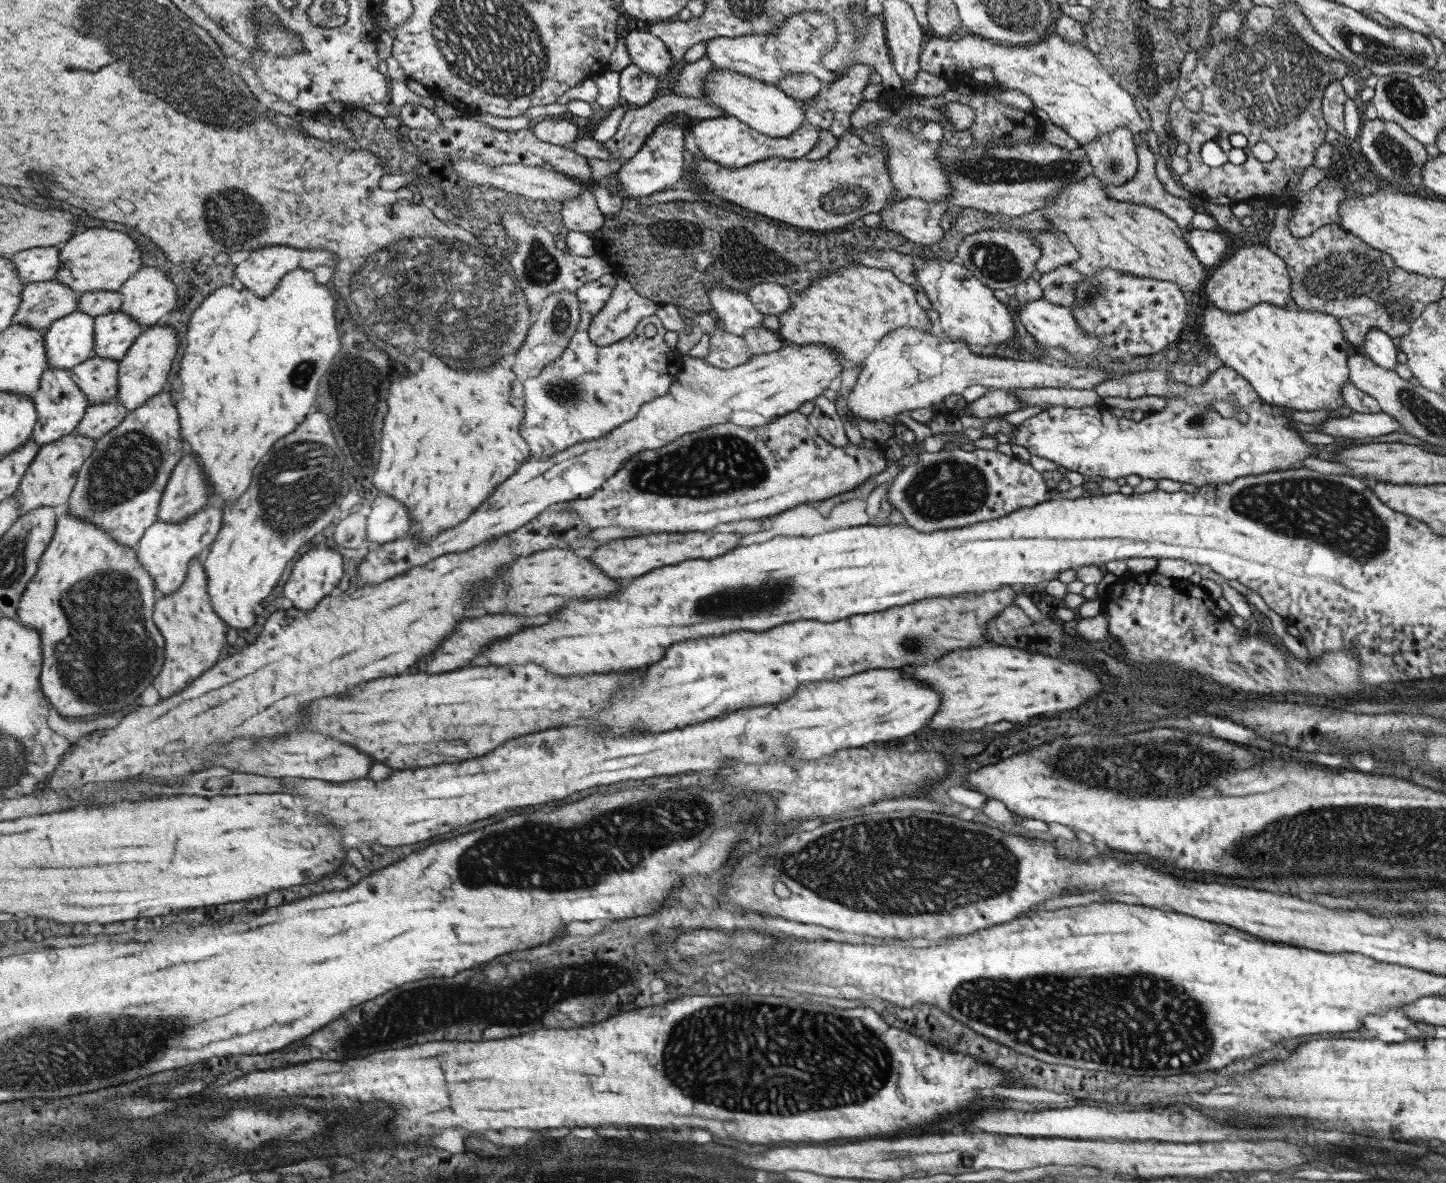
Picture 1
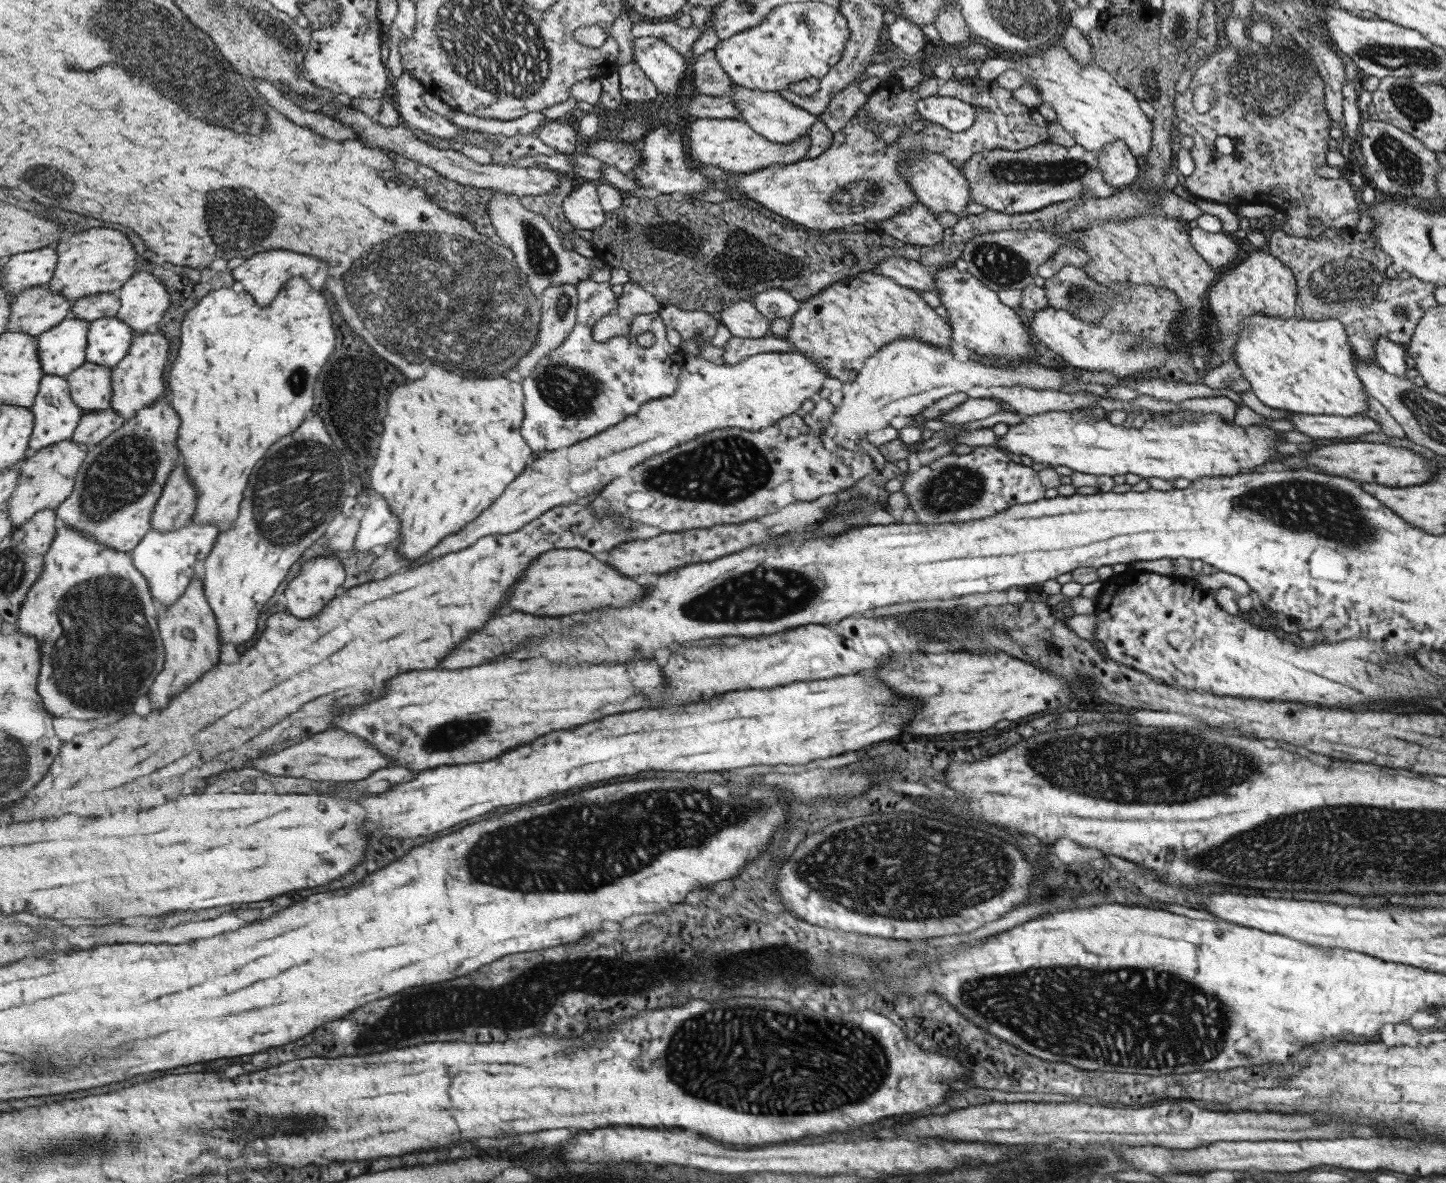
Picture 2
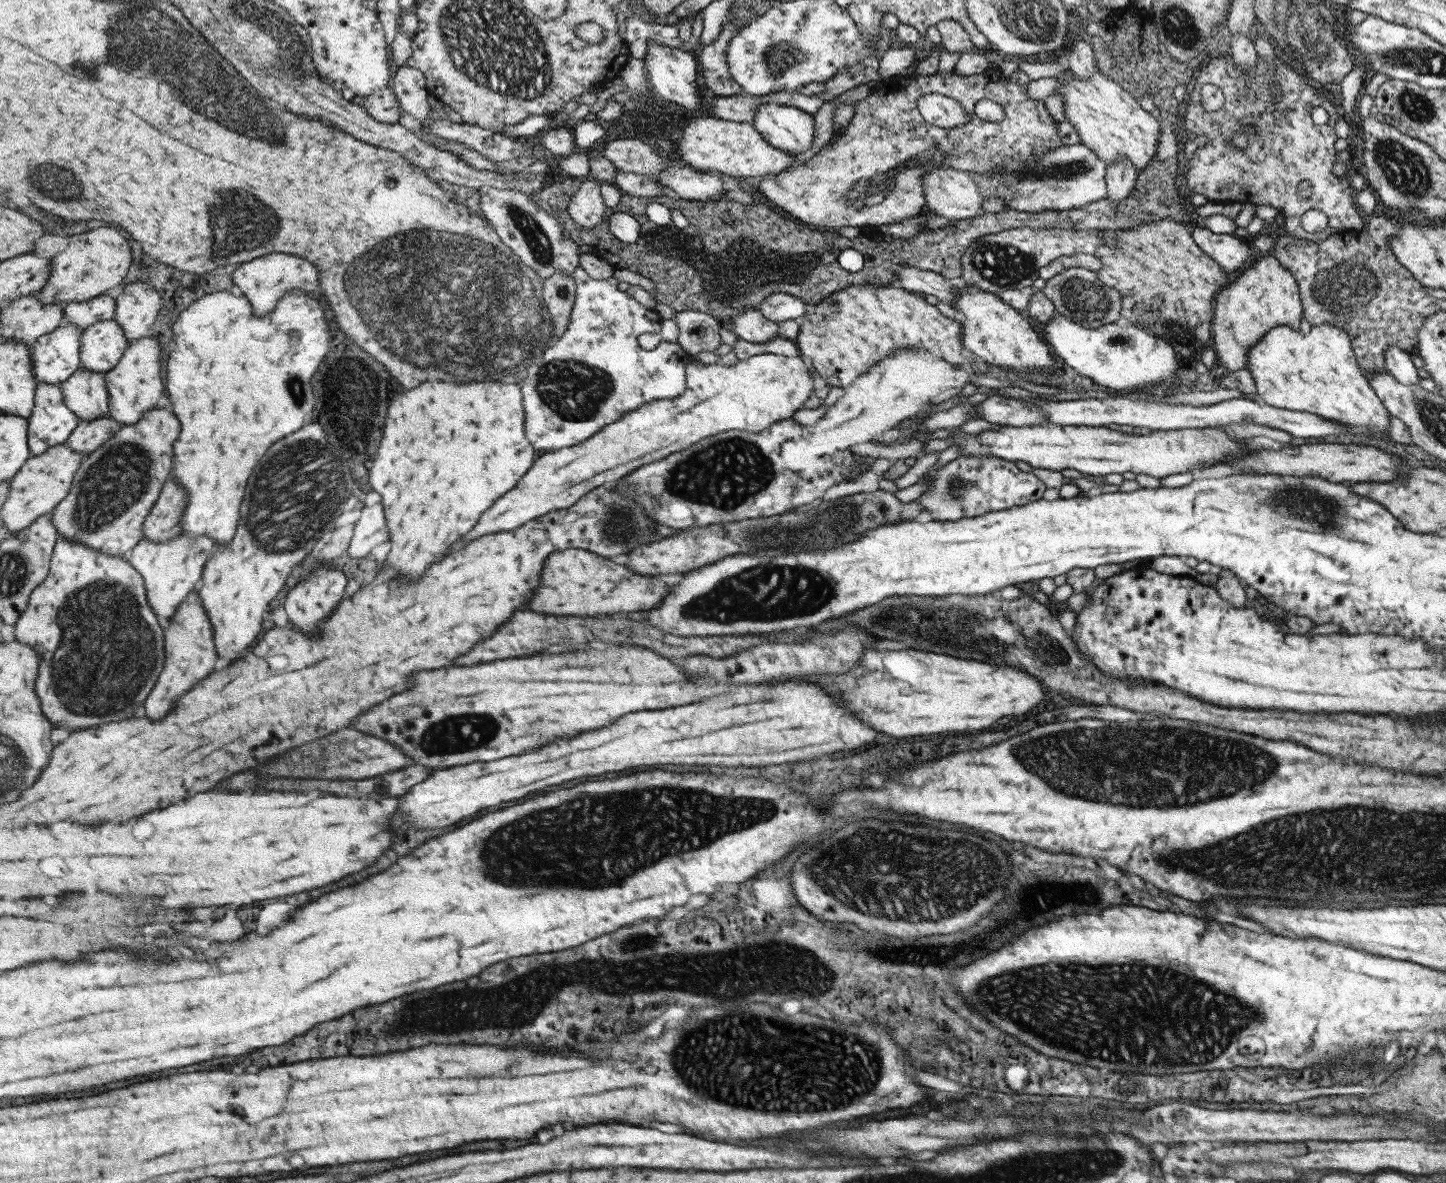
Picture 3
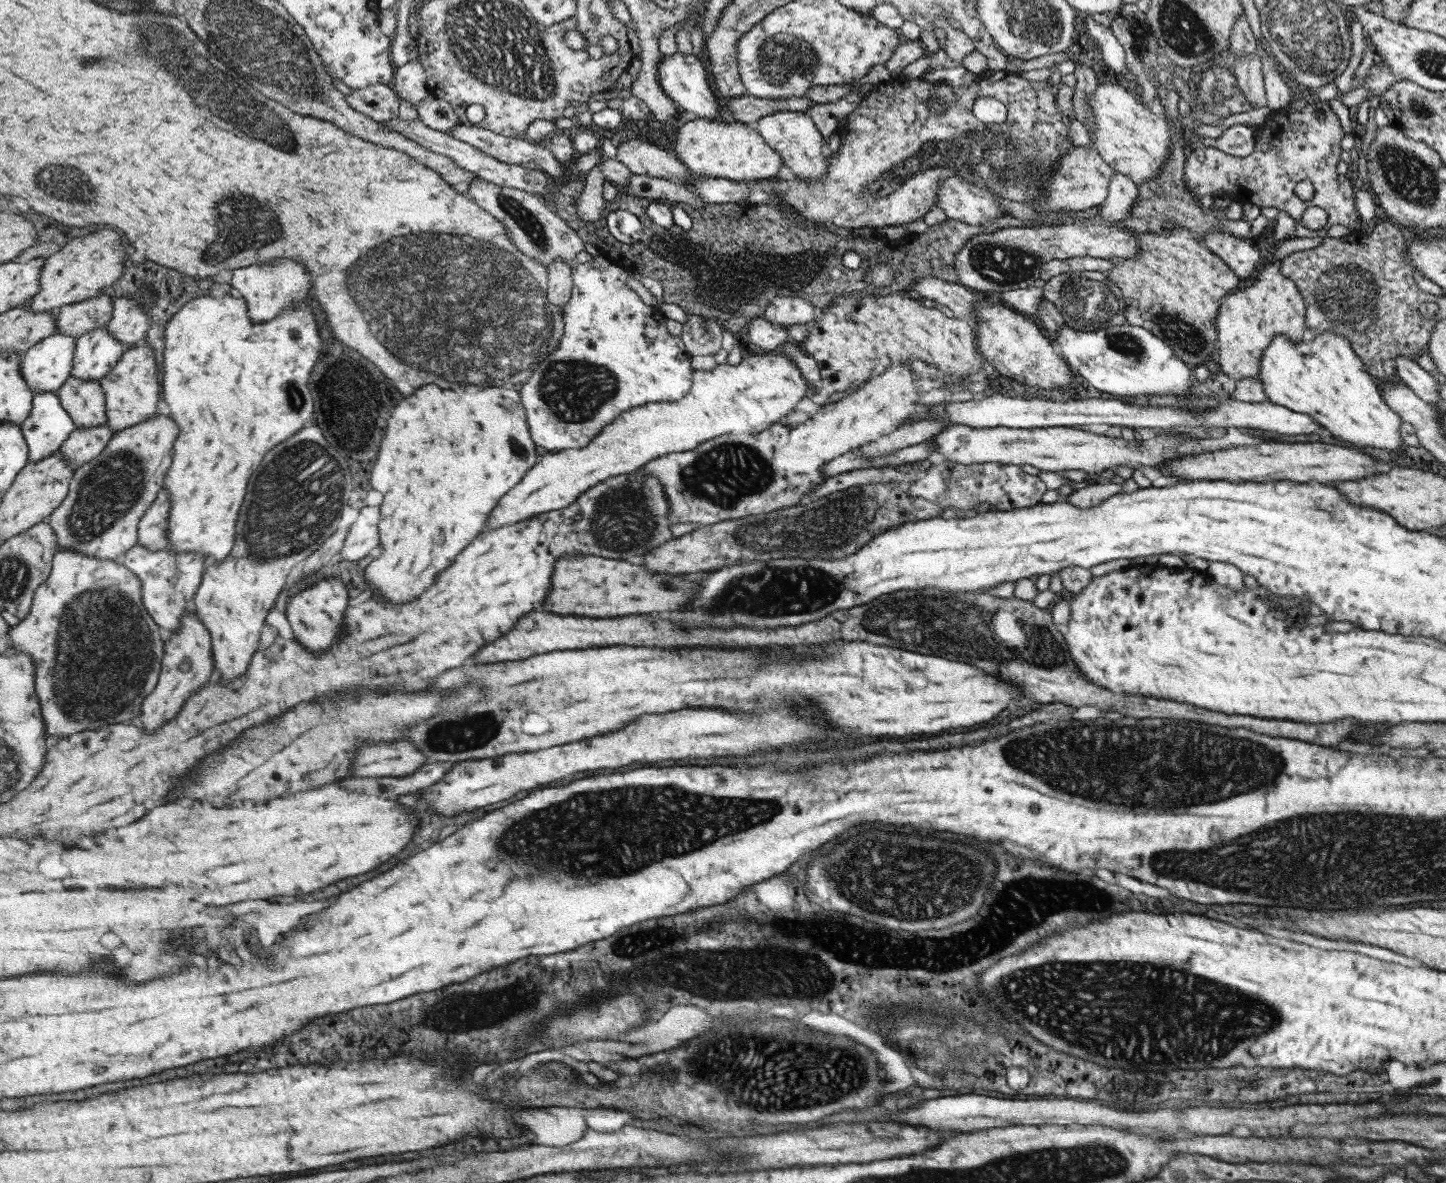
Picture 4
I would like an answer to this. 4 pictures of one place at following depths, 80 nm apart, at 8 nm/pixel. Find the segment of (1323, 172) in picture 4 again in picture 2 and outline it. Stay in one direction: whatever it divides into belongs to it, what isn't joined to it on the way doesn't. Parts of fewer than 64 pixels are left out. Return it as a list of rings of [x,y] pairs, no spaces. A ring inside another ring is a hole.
[[[1274,37],[1274,38],[1275,38],[1275,42],[1273,42],[1273,40],[1272,40],[1272,43],[1269,45],[1269,46],[1271,46],[1271,48],[1269,48],[1269,50],[1261,50],[1261,45],[1259,45],[1259,43],[1256,43],[1255,41],[1253,41],[1250,38],[1248,38],[1247,44],[1245,45],[1245,52],[1243,52],[1243,54],[1239,54],[1239,51],[1233,50],[1233,48],[1231,48],[1231,46],[1226,47],[1226,48],[1219,48],[1219,50],[1215,50],[1215,54],[1211,54],[1211,56],[1209,56],[1209,58],[1207,58],[1207,60],[1205,60],[1205,62],[1200,64],[1200,67],[1198,67],[1197,70],[1195,70],[1195,72],[1192,73],[1191,78],[1193,78],[1193,80],[1189,81],[1189,84],[1188,84],[1189,88],[1186,88],[1181,94],[1177,94],[1177,97],[1175,99],[1175,103],[1173,104],[1174,109],[1172,110],[1172,112],[1174,113],[1174,116],[1176,116],[1176,120],[1177,120],[1177,124],[1175,124],[1175,126],[1177,126],[1177,130],[1179,130],[1179,133],[1182,133],[1185,136],[1190,136],[1193,139],[1193,146],[1191,146],[1191,149],[1187,150],[1187,154],[1190,155],[1191,160],[1193,161],[1194,168],[1193,168],[1193,171],[1191,172],[1191,174],[1189,174],[1189,176],[1186,176],[1183,180],[1183,182],[1185,182],[1185,188],[1187,188],[1189,194],[1194,195],[1195,197],[1198,197],[1199,199],[1207,199],[1208,201],[1212,201],[1213,203],[1223,203],[1226,205],[1234,205],[1235,207],[1239,207],[1243,204],[1265,204],[1265,205],[1269,204],[1279,211],[1279,219],[1278,220],[1280,223],[1280,227],[1281,227],[1282,231],[1285,232],[1285,234],[1288,234],[1289,236],[1297,236],[1297,237],[1303,237],[1303,238],[1315,238],[1317,235],[1320,235],[1324,230],[1327,230],[1328,228],[1336,228],[1336,229],[1352,228],[1354,230],[1354,224],[1357,222],[1357,219],[1360,217],[1360,213],[1359,213],[1360,204],[1359,204],[1359,202],[1357,202],[1356,191],[1353,188],[1353,186],[1346,180],[1346,178],[1342,178],[1341,176],[1338,177],[1337,179],[1329,179],[1329,178],[1319,177],[1319,175],[1315,175],[1315,173],[1314,173],[1315,168],[1319,168],[1319,166],[1323,166],[1324,164],[1326,165],[1325,152],[1328,151],[1326,145],[1327,145],[1327,141],[1330,140],[1329,128],[1331,126],[1333,126],[1333,122],[1330,120],[1330,118],[1326,114],[1326,110],[1324,109],[1324,96],[1323,96],[1324,84],[1323,84],[1322,78],[1318,75],[1318,70],[1314,67],[1313,62],[1311,62],[1311,60],[1309,60],[1309,58],[1307,58],[1307,56],[1305,56],[1305,54],[1302,54],[1302,52],[1297,50],[1297,48],[1295,48],[1294,50],[1289,49],[1289,45],[1286,45],[1286,43],[1282,43],[1281,41],[1277,40],[1276,37]],[[1233,52],[1235,52],[1235,56],[1233,56]],[[1271,62],[1273,62],[1273,66],[1275,66],[1275,68],[1277,68],[1277,72],[1275,72],[1275,80],[1271,80],[1271,76],[1273,76],[1273,74],[1271,74]],[[1277,74],[1279,74],[1279,76],[1277,76]],[[1279,80],[1281,80],[1281,84],[1279,84]],[[1201,84],[1203,84],[1203,86],[1209,86],[1209,88],[1211,88],[1211,90],[1213,90],[1213,92],[1215,92],[1216,100],[1215,100],[1215,102],[1213,102],[1210,105],[1210,108],[1206,112],[1200,114],[1200,113],[1195,112],[1195,110],[1191,106],[1190,100],[1191,100],[1191,95],[1192,95],[1193,89]],[[1263,94],[1265,94],[1265,100],[1263,100]],[[1220,136],[1226,136],[1230,140],[1233,140],[1234,150],[1229,155],[1222,155],[1219,153],[1218,159],[1217,159],[1218,152],[1215,150],[1214,140]],[[1261,144],[1263,144],[1263,145],[1267,146],[1267,148],[1269,148],[1269,155],[1267,155],[1267,157],[1264,157],[1263,155],[1256,154],[1256,152],[1257,152],[1256,148],[1257,148],[1257,146],[1259,146]],[[1236,152],[1239,152],[1241,154],[1240,159],[1237,159],[1237,157],[1235,157],[1234,154]],[[1213,155],[1215,155],[1216,158],[1212,158]],[[1309,218],[1317,218],[1317,220],[1319,220],[1320,223],[1314,227],[1310,227],[1310,225],[1307,221],[1307,220],[1309,220]]]

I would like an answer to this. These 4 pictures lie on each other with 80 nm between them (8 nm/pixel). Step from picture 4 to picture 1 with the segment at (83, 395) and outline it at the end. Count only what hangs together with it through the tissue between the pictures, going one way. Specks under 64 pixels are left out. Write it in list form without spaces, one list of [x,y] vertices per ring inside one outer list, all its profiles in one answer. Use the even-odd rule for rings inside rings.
[[[92,357],[74,368],[72,377],[88,396],[89,407],[107,404],[118,396],[119,364],[111,358]]]

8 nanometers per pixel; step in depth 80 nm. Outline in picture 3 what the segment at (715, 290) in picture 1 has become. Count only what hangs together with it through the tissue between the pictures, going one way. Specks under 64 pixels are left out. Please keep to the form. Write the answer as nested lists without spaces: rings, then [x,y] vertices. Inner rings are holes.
[[[745,309],[738,312],[727,326],[740,340],[765,344],[777,337],[777,325],[767,320],[758,309]]]

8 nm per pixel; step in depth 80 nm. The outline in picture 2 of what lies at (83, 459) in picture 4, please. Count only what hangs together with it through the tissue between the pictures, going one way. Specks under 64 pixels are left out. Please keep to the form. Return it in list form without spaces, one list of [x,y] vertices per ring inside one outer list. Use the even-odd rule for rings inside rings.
[[[113,408],[85,413],[72,439],[78,443],[87,443],[93,448],[119,430],[125,421],[126,418]]]

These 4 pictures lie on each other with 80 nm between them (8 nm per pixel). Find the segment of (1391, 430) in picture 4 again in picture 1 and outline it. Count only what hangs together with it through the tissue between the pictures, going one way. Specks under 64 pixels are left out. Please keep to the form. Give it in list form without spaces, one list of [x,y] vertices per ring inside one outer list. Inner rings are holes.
[[[1209,303],[1201,306],[1201,332],[1207,343],[1215,351],[1217,359],[1241,375],[1253,387],[1256,394],[1267,406],[1285,407],[1291,410],[1334,411],[1345,404],[1339,392],[1339,386],[1348,381],[1347,355],[1352,351],[1345,341],[1341,327],[1334,316],[1329,313],[1290,310],[1271,303],[1259,303],[1246,311],[1228,313],[1216,309]]]

